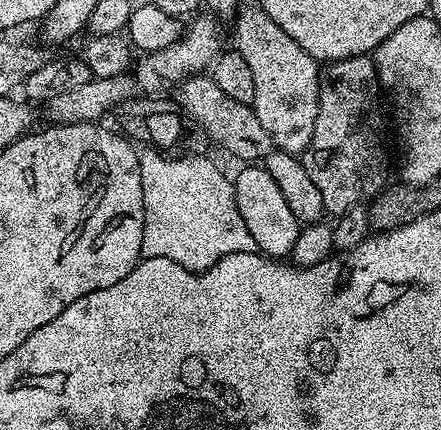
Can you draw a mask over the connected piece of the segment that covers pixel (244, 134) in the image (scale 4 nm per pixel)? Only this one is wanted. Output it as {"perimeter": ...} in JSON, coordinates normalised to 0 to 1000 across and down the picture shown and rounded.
{"perimeter":[[[472,170],[438,172],[401,193],[388,212],[390,235],[399,237],[413,267],[440,274],[506,347],[524,360],[569,381],[594,374],[621,347],[612,309],[587,284],[574,249],[546,235],[526,233],[488,195],[488,186]]]}

